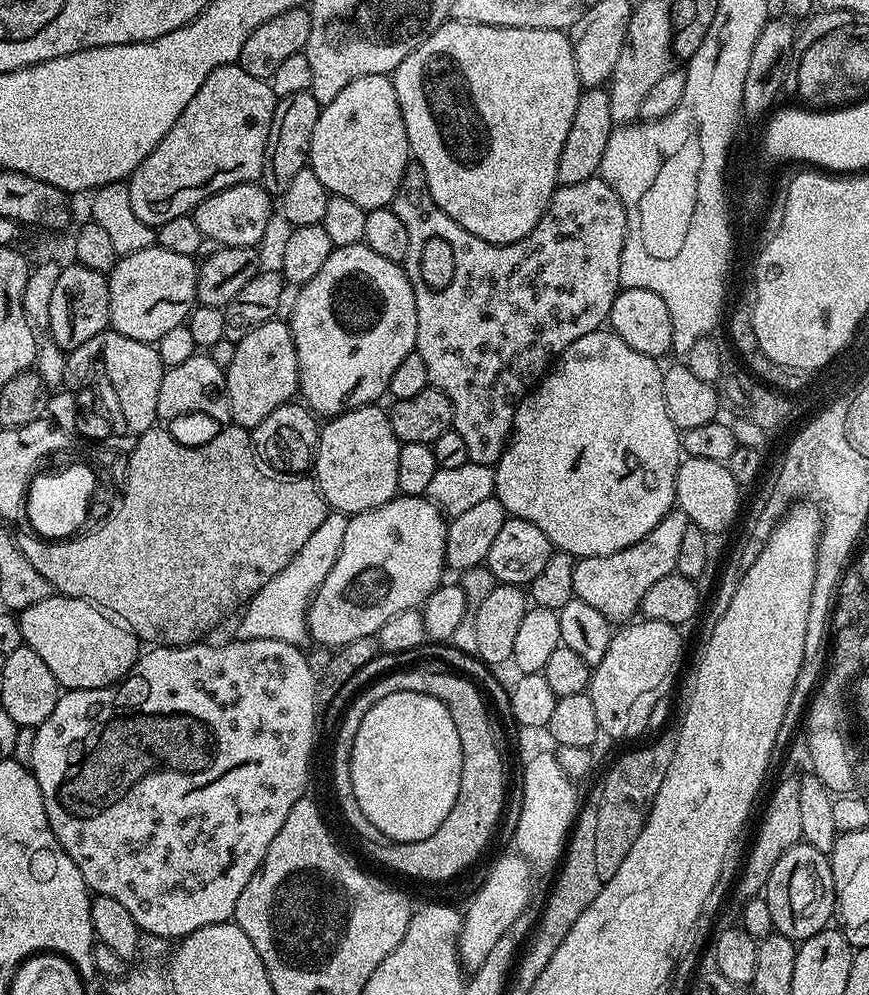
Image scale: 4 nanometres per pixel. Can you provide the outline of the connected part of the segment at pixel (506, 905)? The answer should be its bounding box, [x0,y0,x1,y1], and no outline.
[460,856,534,973]

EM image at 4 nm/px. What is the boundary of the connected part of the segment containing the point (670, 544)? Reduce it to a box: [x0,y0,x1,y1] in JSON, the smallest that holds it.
[574,510,687,621]

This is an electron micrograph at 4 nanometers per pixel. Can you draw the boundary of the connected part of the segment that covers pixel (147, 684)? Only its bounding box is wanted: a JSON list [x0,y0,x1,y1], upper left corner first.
[30,638,318,942]

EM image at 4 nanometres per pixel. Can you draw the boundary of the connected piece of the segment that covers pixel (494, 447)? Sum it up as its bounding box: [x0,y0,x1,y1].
[390,163,628,466]

